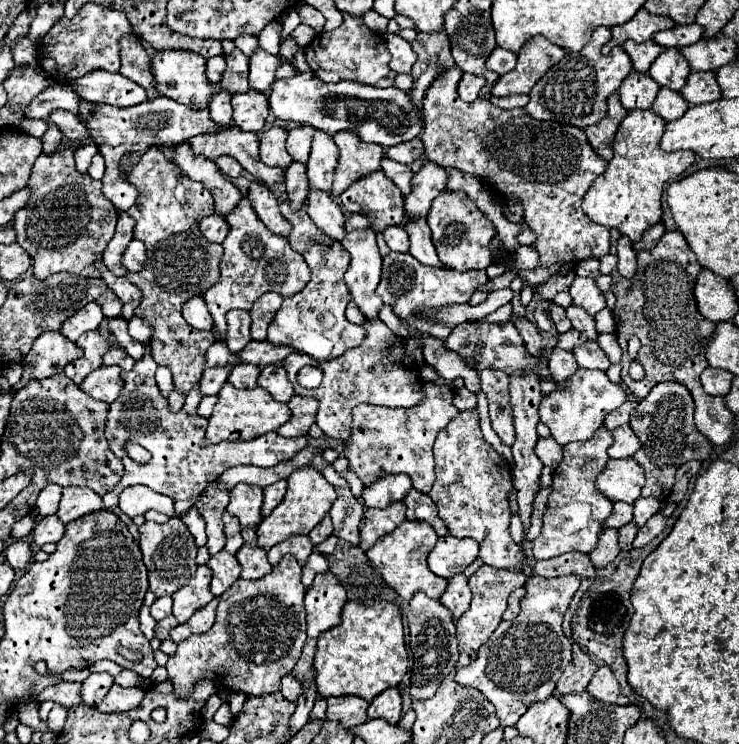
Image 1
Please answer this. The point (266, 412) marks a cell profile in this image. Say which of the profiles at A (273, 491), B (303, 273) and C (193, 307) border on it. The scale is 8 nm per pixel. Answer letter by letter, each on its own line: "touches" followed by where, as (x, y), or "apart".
A: apart
B: apart
C: apart

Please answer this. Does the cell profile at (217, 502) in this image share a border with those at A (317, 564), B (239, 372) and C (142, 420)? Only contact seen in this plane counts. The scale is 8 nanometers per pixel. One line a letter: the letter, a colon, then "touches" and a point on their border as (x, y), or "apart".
A: apart
B: apart
C: touches (203, 492)

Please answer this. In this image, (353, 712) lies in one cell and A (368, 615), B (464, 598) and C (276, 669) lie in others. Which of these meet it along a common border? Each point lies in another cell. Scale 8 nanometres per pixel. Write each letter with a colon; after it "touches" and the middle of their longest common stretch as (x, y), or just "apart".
A: touches (350, 694)
B: apart
C: apart

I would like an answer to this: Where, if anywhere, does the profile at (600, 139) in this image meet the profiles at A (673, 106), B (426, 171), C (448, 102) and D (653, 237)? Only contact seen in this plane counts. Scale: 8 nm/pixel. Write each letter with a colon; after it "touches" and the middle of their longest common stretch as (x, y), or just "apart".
A: apart
B: apart
C: touches (592, 146)
D: apart

